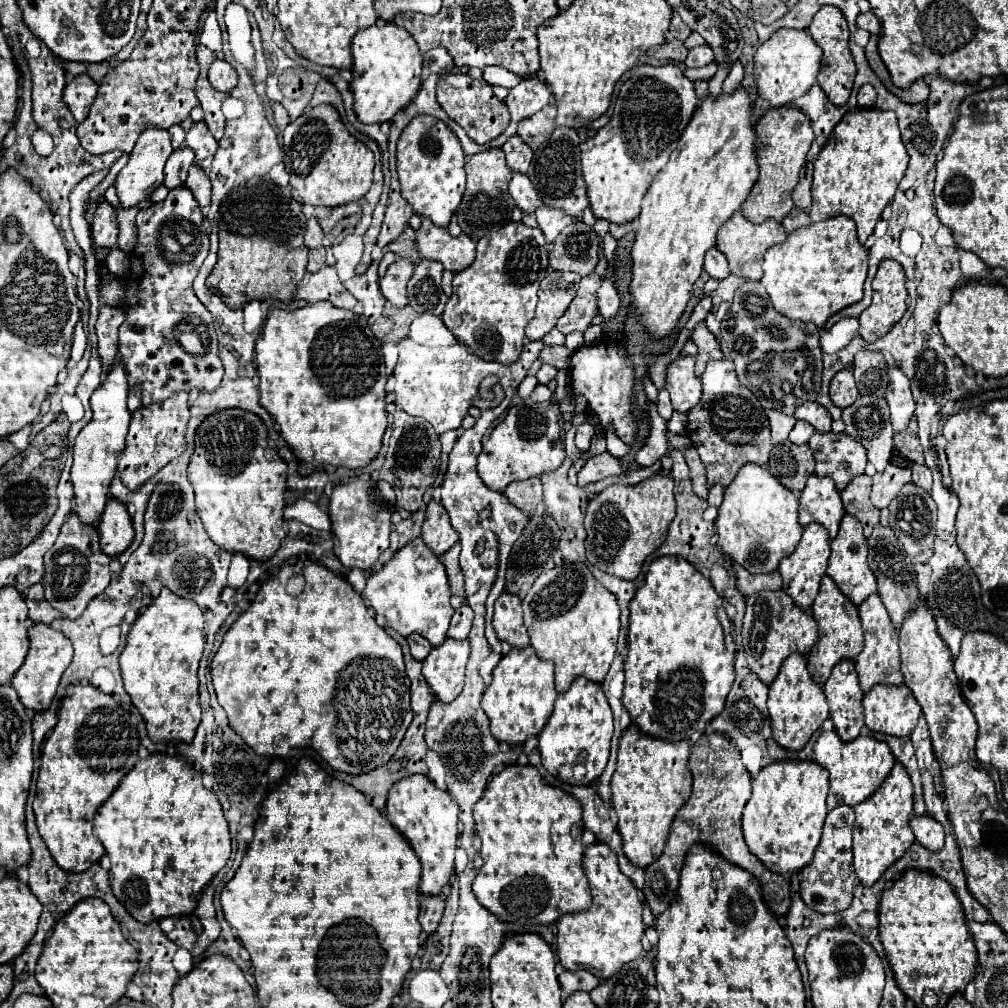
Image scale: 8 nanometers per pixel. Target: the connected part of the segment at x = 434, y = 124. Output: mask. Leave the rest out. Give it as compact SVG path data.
M417 116L401 132L397 142L397 174L403 198L411 204L413 212L429 218L435 226L447 228L453 212L457 210L465 192L465 154L459 138L447 128L445 122L433 116Z

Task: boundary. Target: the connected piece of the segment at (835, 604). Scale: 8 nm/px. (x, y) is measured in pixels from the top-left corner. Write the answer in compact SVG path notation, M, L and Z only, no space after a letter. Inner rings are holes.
M823 576L821 590L811 606L811 612L819 626L819 642L807 656L807 668L809 668L811 678L817 684L825 684L827 678L831 676L831 670L835 664L839 664L841 660L855 660L859 656L859 652L863 650L861 620L859 620L857 608L839 592L837 584L829 576Z

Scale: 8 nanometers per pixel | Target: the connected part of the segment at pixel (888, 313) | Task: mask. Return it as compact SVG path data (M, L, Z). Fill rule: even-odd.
M885 260L873 280L873 302L859 316L859 336L865 342L875 342L903 318L905 310L905 270L895 260Z

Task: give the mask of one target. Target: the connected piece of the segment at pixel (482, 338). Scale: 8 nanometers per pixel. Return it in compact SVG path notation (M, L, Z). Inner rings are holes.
M511 222L499 228L495 234L481 238L477 242L475 262L463 272L457 272L453 278L453 294L441 316L445 326L455 334L459 342L467 346L471 354L501 364L517 362L525 344L525 326L535 316L537 290L539 290L539 282L547 272L547 266L549 266L549 258L545 250L545 238L539 228L527 228L525 224Z

